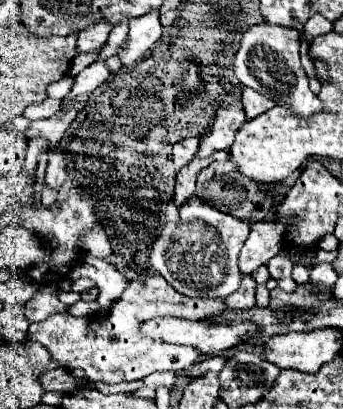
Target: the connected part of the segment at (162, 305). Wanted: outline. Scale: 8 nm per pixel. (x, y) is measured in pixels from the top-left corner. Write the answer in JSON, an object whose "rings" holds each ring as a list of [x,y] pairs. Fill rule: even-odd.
{"rings":[[[142,275],[128,283],[124,295],[112,305],[106,321],[92,317],[74,317],[70,313],[56,313],[50,319],[32,323],[28,329],[28,337],[48,349],[52,359],[64,371],[82,369],[90,381],[104,383],[124,383],[138,381],[154,371],[182,371],[194,361],[198,361],[200,353],[192,347],[168,345],[162,341],[146,339],[138,335],[138,325],[146,319],[154,317],[182,317],[182,319],[202,319],[206,315],[214,315],[214,311],[222,311],[226,307],[220,299],[198,299],[184,297],[172,285],[162,279],[162,275]]]}

